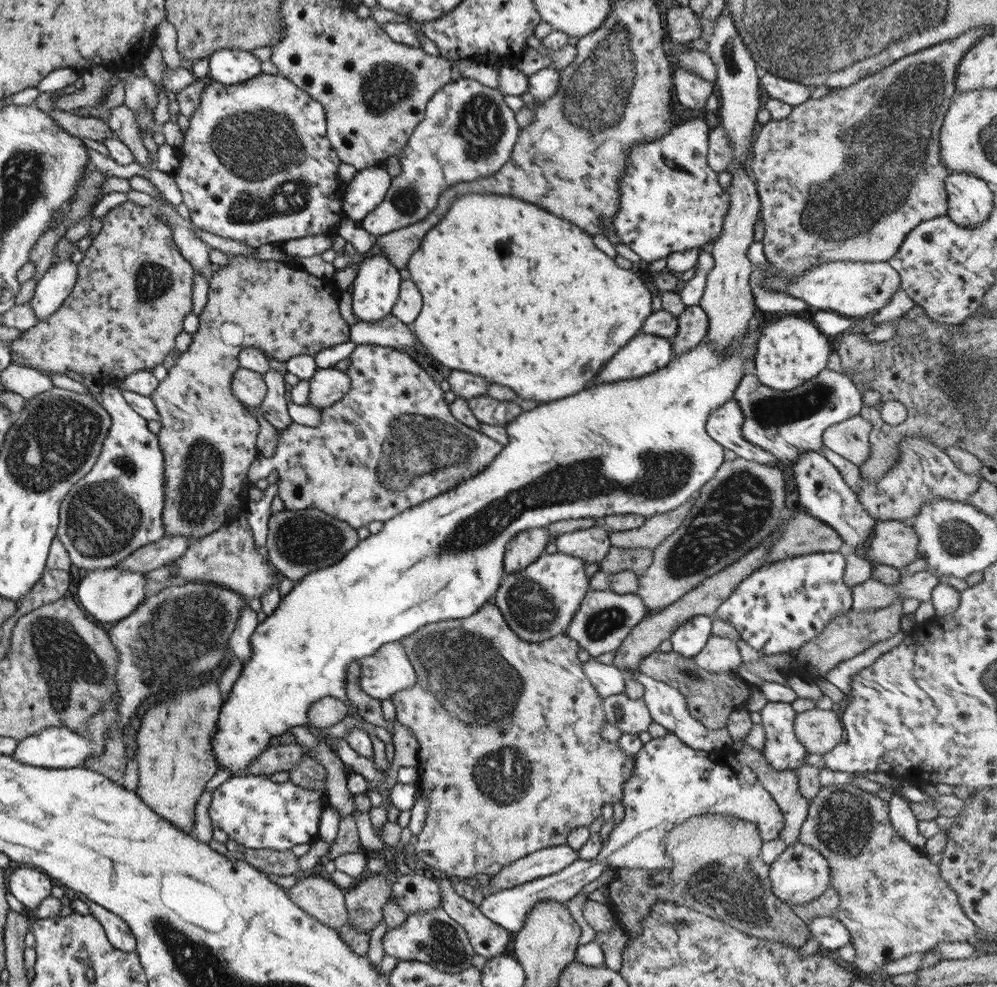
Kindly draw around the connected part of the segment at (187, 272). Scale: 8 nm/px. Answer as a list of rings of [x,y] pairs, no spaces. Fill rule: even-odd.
[[[125,201],[103,216],[102,228],[94,237],[88,250],[85,251],[82,261],[77,264],[77,281],[70,296],[45,321],[36,322],[32,328],[21,331],[21,335],[10,343],[12,363],[27,366],[43,373],[64,374],[68,370],[73,370],[81,375],[90,374],[95,380],[103,384],[110,384],[110,382],[138,371],[148,370],[152,372],[153,368],[164,362],[164,359],[175,350],[176,337],[183,331],[182,322],[184,322],[186,315],[192,311],[192,279],[195,269],[179,252],[173,239],[172,229],[166,223],[156,219],[155,212],[154,206],[140,206]]]

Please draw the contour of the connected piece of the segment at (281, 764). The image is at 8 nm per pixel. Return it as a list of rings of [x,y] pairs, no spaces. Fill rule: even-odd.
[[[297,742],[289,745],[268,746],[259,758],[247,766],[245,775],[265,775],[267,777],[272,776],[274,772],[286,772],[299,764],[303,756],[307,755],[304,747]]]

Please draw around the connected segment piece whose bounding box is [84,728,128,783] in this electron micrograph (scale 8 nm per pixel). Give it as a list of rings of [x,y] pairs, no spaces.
[[[123,728],[108,730],[104,748],[105,751],[102,751],[97,757],[86,759],[84,767],[120,783],[124,776],[126,760],[128,760],[126,746],[124,745]]]

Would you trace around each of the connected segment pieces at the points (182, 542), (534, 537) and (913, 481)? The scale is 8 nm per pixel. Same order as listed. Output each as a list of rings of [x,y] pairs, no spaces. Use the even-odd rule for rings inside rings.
[[[164,536],[152,544],[140,547],[117,564],[134,572],[148,572],[171,564],[194,542],[189,536]]]
[[[548,527],[532,528],[515,534],[506,545],[504,555],[504,570],[506,574],[525,569],[532,561],[544,554],[544,548],[552,536]]]
[[[925,436],[901,438],[896,451],[898,451],[896,463],[878,481],[871,483],[864,480],[860,474],[862,485],[860,491],[856,493],[856,500],[862,503],[868,509],[868,514],[872,518],[877,518],[877,521],[910,521],[920,513],[921,506],[925,506],[925,503],[932,499],[967,502],[980,486],[981,473],[976,475],[962,473],[946,450],[936,447]]]

